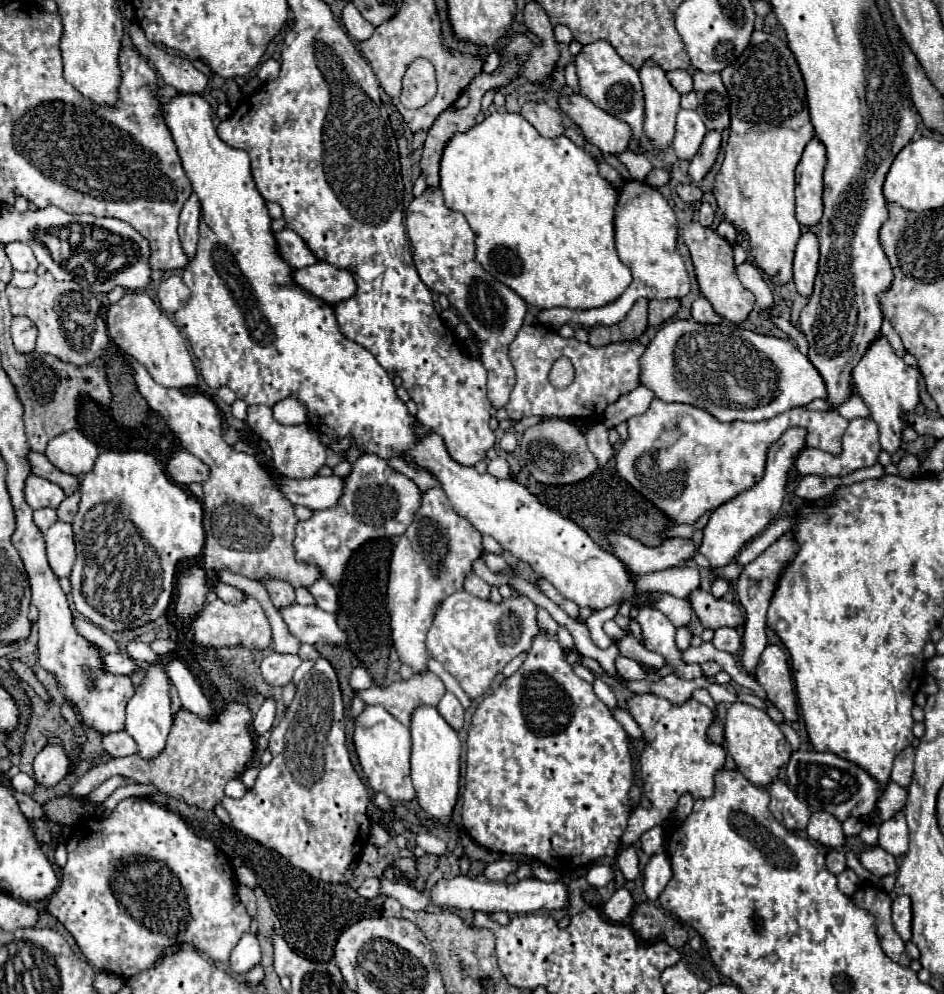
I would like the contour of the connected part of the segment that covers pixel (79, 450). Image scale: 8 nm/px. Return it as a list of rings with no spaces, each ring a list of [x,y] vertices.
[[[69,430],[61,436],[55,436],[45,448],[45,456],[49,458],[49,462],[61,472],[73,476],[87,474],[93,468],[97,454],[97,446],[79,430]]]

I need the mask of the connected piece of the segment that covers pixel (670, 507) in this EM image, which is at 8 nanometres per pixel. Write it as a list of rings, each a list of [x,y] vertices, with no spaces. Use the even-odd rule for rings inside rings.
[[[653,400],[645,414],[633,416],[629,420],[629,440],[617,452],[615,468],[623,480],[633,484],[633,488],[653,502],[669,520],[673,520],[673,524],[693,526],[705,512],[731,500],[763,478],[767,448],[777,442],[787,428],[805,426],[809,432],[807,446],[839,454],[841,436],[847,424],[849,422],[835,410],[809,412],[805,408],[793,408],[781,416],[775,416],[773,420],[763,422],[735,420],[723,424],[707,410],[695,408],[691,404],[667,404],[663,400]],[[675,436],[679,438],[677,442]],[[677,468],[683,468],[685,476]],[[669,476],[675,482],[667,482]]]

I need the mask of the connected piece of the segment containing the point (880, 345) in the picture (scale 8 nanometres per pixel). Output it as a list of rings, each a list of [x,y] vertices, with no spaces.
[[[879,336],[869,346],[865,356],[853,370],[853,386],[855,386],[857,394],[861,396],[861,400],[867,404],[871,418],[879,426],[881,450],[885,450],[889,454],[901,450],[901,446],[903,446],[903,430],[909,426],[909,422],[905,420],[905,414],[915,412],[917,406],[921,404],[919,386],[917,386],[919,376],[921,376],[919,370],[913,366],[907,366],[903,362],[903,358],[899,358],[891,350],[891,346],[887,344],[887,340],[883,336]]]

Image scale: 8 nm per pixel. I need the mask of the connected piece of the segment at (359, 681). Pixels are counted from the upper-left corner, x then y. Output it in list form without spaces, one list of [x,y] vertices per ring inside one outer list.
[[[357,666],[357,668],[353,670],[353,674],[351,674],[351,686],[353,686],[353,690],[363,690],[363,688],[369,688],[371,684],[373,684],[373,682],[371,682],[367,670]]]

